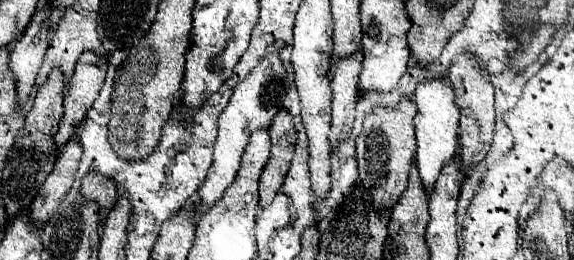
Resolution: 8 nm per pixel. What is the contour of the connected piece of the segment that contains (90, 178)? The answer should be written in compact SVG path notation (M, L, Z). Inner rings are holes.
M91 172L83 178L81 196L83 196L83 200L93 200L97 204L97 216L99 216L101 224L107 220L109 210L113 210L113 206L117 204L115 192L117 192L115 186L111 182L105 182L103 176L97 176Z

